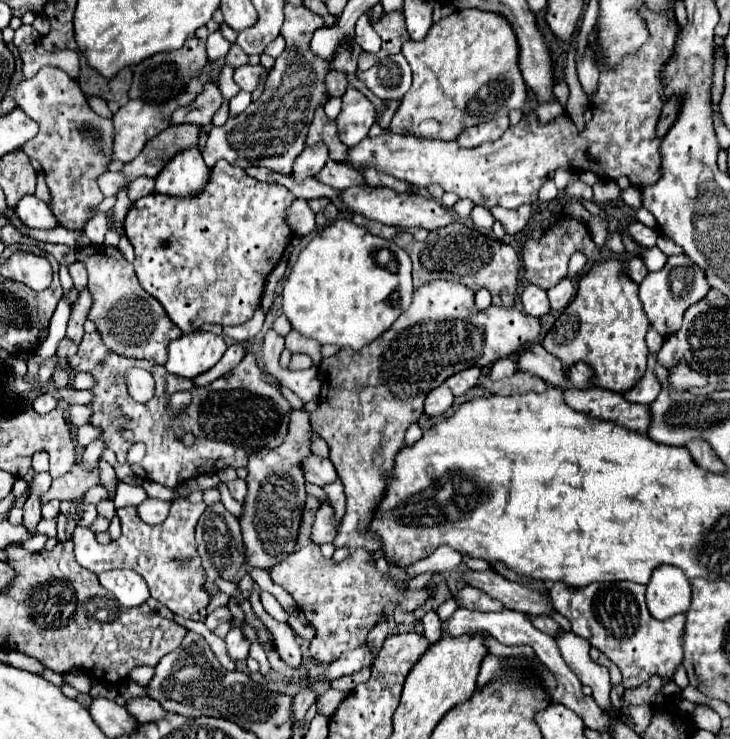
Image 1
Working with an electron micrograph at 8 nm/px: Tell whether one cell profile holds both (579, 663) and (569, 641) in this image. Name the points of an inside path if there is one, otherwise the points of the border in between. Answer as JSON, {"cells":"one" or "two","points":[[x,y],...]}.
{"cells":"one","points":[[577,652]]}

